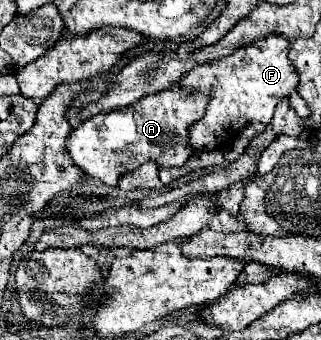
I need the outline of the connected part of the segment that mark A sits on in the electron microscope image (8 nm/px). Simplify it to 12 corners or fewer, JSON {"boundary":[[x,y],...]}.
{"boundary":[[181,87],[99,113],[67,137],[111,187],[145,161],[181,167],[211,95]]}

